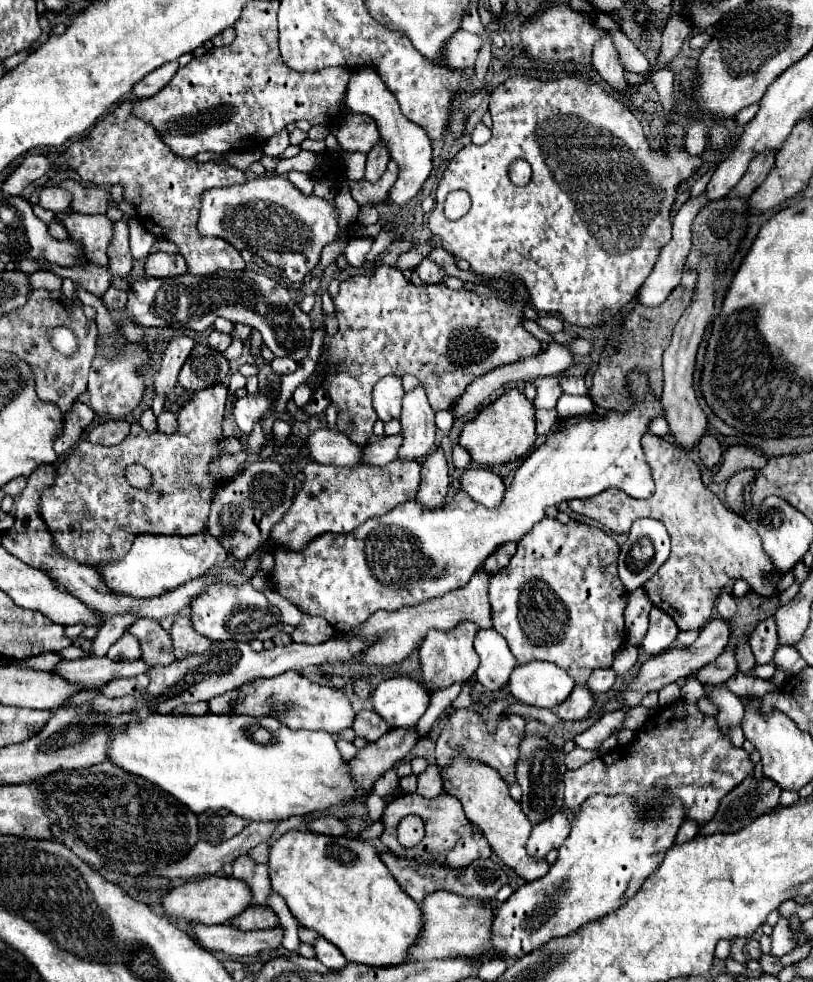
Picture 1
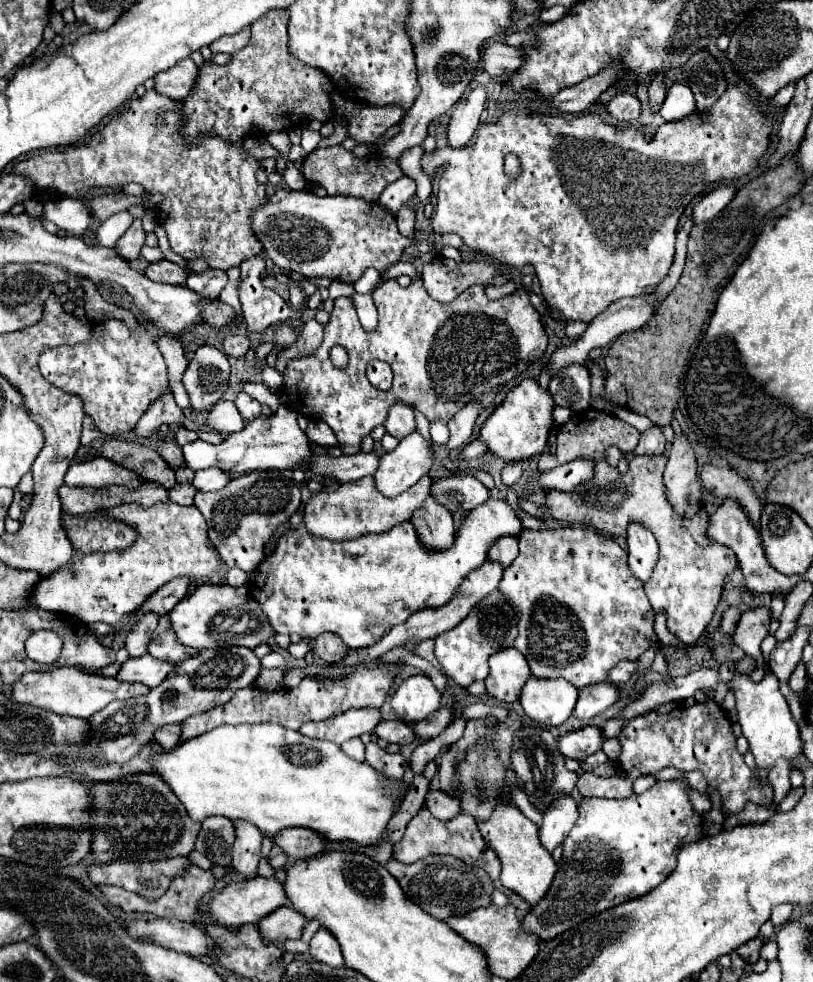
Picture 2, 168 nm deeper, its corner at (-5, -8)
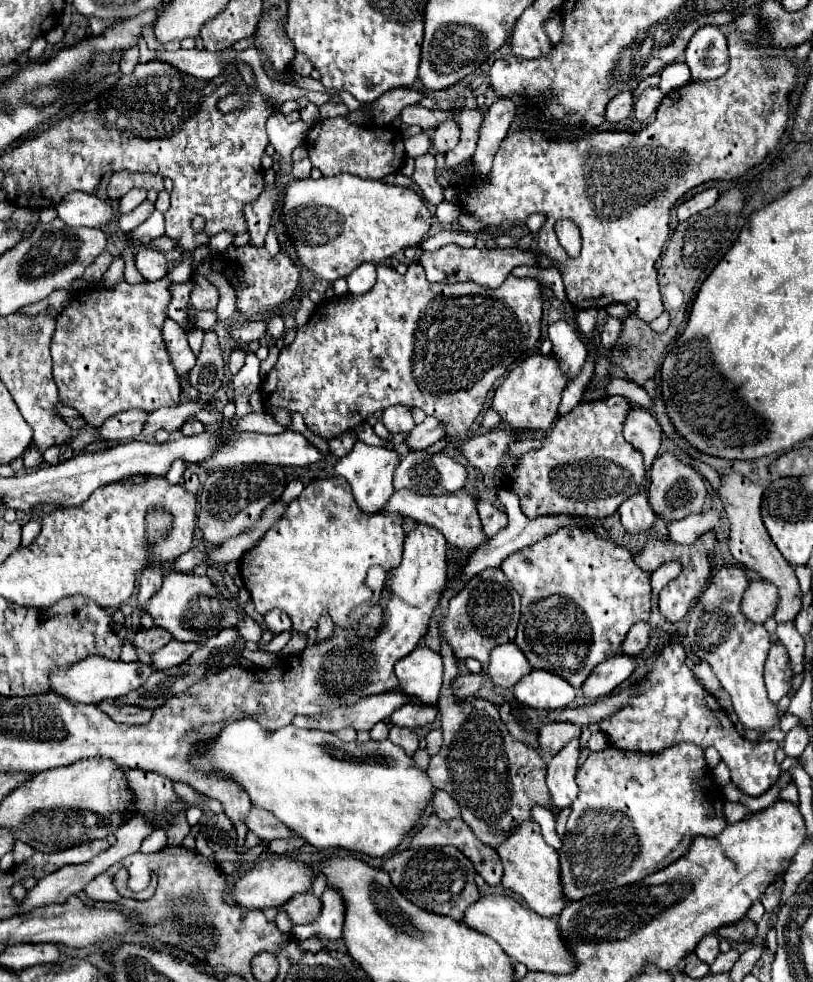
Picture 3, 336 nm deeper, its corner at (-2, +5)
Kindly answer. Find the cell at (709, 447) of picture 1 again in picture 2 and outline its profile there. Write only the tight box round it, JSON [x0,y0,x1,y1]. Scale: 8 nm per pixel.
[700,464,762,528]

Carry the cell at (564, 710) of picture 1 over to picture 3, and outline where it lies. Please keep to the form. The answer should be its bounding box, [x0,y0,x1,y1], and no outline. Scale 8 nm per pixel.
[581,653,635,699]

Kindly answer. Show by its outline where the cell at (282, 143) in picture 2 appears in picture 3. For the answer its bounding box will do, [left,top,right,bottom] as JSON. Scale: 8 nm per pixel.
[267,113,309,159]

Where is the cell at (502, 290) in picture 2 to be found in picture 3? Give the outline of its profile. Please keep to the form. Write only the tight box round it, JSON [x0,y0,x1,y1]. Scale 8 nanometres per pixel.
[513,267,567,302]

